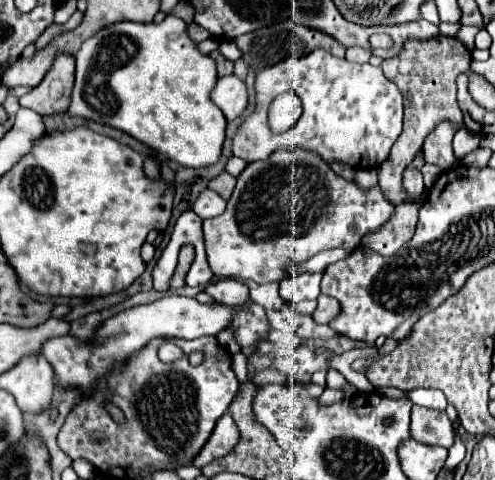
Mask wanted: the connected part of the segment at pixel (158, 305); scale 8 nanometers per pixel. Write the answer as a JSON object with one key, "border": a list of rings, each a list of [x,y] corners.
{"border":[[[167,295],[149,305],[139,305],[107,319],[99,329],[97,341],[91,345],[85,345],[71,335],[63,335],[63,337],[47,339],[41,347],[41,353],[55,369],[55,377],[63,387],[77,383],[83,389],[83,395],[89,395],[93,387],[99,383],[99,379],[109,371],[109,365],[113,365],[115,361],[125,361],[129,355],[145,347],[145,343],[149,343],[151,339],[155,337],[197,339],[205,335],[217,335],[219,331],[227,329],[235,321],[241,309],[243,305],[237,305],[237,307],[229,307],[223,303],[203,305],[191,297]]]}

